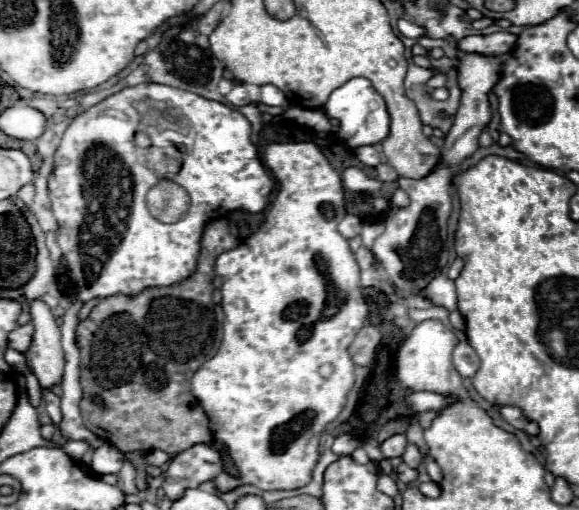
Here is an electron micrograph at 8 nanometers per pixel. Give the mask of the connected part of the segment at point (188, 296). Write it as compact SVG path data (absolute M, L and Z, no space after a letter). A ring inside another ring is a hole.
M214 219L206 225L200 241L200 257L194 275L170 287L152 287L142 289L140 295L112 295L92 309L90 317L82 321L76 329L78 347L82 353L80 363L80 383L84 397L80 401L80 413L84 425L98 437L112 443L122 453L142 451L150 453L152 449L162 449L170 457L212 439L208 431L208 417L198 405L192 393L188 393L190 377L194 371L212 357L214 347L214 303L212 303L212 279L214 279L214 261L220 253L230 251L238 245L238 239L230 233L226 219ZM100 395L106 407L92 403L92 397Z

